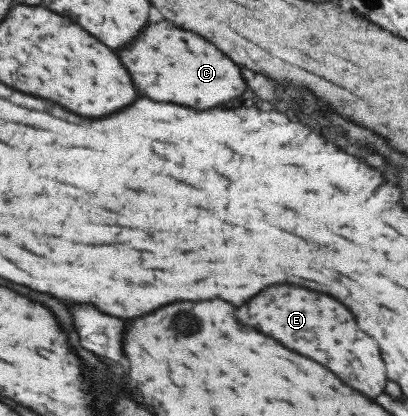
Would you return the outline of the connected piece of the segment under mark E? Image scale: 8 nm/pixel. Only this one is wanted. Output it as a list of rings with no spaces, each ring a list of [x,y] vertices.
[[[271,285],[237,307],[235,317],[240,323],[255,327],[295,353],[325,365],[343,383],[363,395],[375,397],[387,383],[375,341],[357,329],[351,313],[341,303],[323,293],[313,293],[291,285]]]

